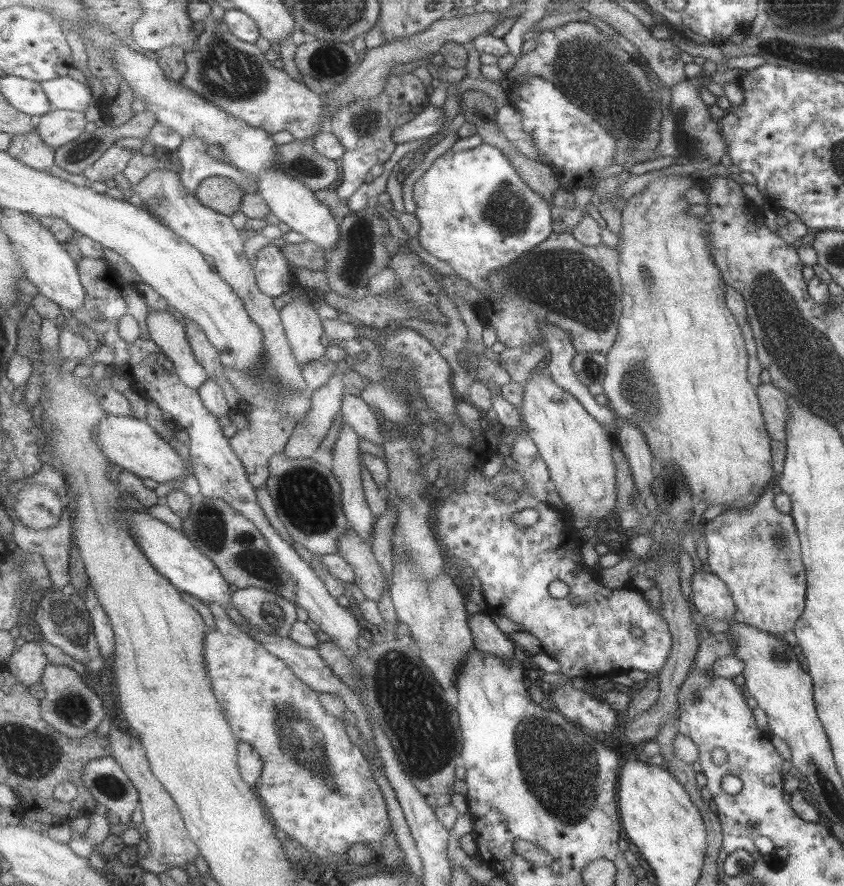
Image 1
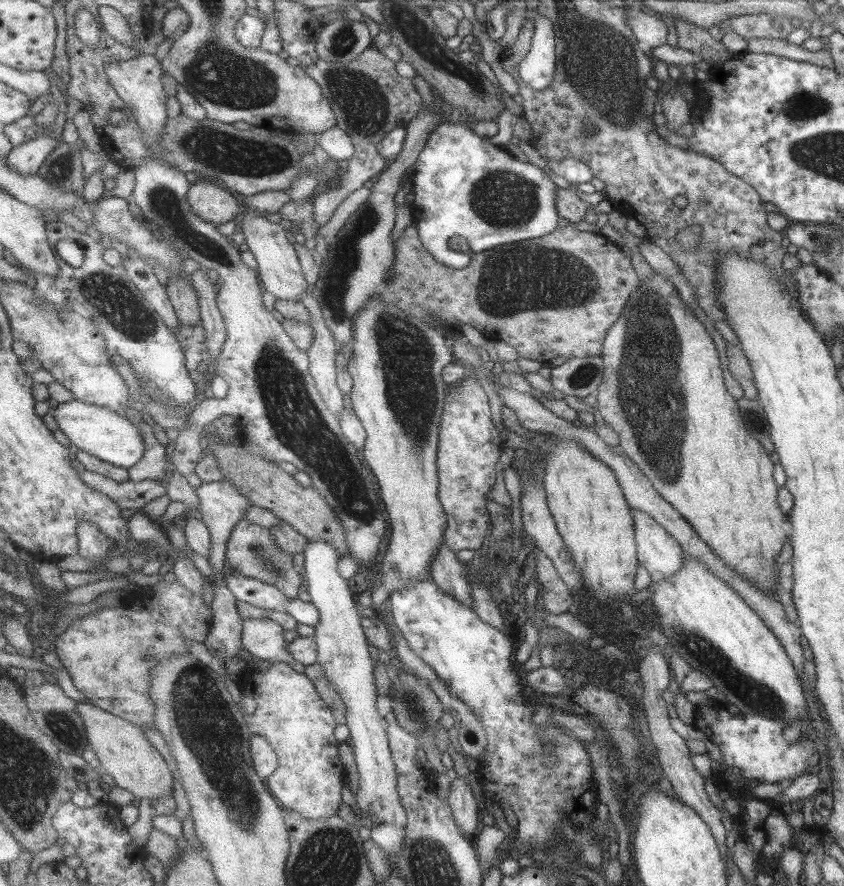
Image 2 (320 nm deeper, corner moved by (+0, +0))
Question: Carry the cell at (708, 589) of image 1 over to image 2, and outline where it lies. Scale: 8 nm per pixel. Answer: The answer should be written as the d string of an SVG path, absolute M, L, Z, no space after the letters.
M628 508L632 516L636 559L650 574L651 583L671 576L680 569L680 544L649 513Z

